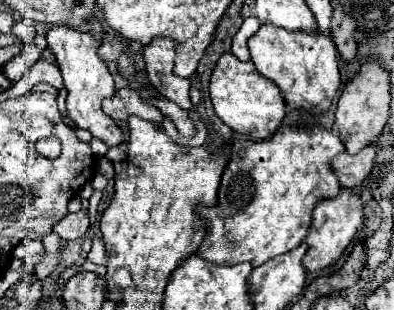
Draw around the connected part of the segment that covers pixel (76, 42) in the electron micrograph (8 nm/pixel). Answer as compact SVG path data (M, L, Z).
M96 17L88 19L88 31L76 31L74 27L68 27L68 25L56 25L56 27L50 27L50 31L46 33L48 49L54 51L62 79L64 79L64 87L68 89L68 97L66 97L68 117L78 127L88 129L94 137L102 139L108 147L114 147L124 141L124 133L100 109L102 99L112 97L112 93L114 93L112 75L110 75L106 63L98 57L98 47L102 43L102 37L104 37L104 27Z

